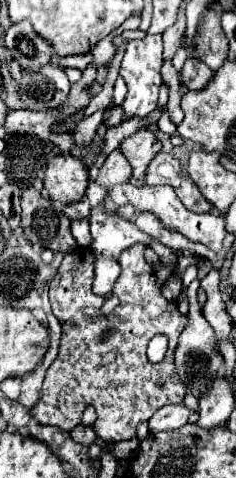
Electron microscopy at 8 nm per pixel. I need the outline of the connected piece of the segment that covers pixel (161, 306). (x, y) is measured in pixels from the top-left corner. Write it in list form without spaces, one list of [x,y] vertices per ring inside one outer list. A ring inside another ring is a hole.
[[[133,245],[125,249],[119,257],[121,263],[121,275],[113,285],[113,291],[105,297],[93,293],[93,257],[87,247],[77,247],[75,251],[67,253],[55,279],[49,283],[49,301],[53,307],[53,315],[59,319],[63,333],[61,333],[61,345],[59,355],[53,361],[53,365],[47,369],[43,389],[39,395],[39,401],[31,407],[31,417],[41,425],[55,425],[63,431],[71,431],[81,421],[81,413],[87,405],[93,405],[97,411],[95,421],[95,433],[103,441],[125,441],[137,437],[137,427],[147,421],[157,409],[163,405],[179,405],[185,397],[185,385],[177,377],[173,369],[173,353],[177,347],[177,339],[183,331],[183,323],[187,323],[187,317],[179,313],[177,303],[169,303],[163,299],[161,291],[155,287],[156,272],[145,261],[145,245]],[[107,297],[117,297],[119,305],[109,313],[101,315],[99,307]],[[163,333],[169,337],[169,349],[161,363],[153,365],[149,363],[145,349],[153,335]]]

